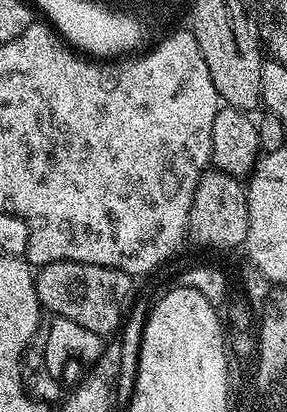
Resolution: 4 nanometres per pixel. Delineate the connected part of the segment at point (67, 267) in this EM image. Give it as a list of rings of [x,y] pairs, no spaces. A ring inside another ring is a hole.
[[[55,261],[40,268],[35,278],[37,296],[46,312],[67,317],[75,321],[75,325],[83,325],[83,329],[91,329],[91,333],[102,337],[112,336],[122,326],[135,298],[134,276],[103,265]]]

